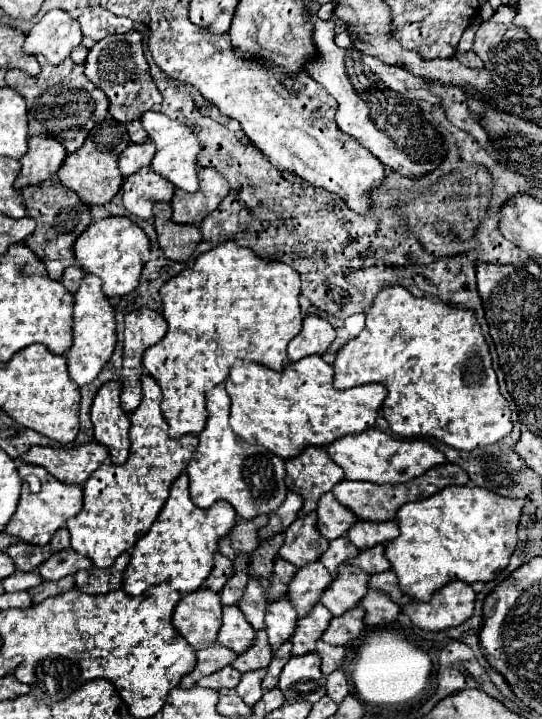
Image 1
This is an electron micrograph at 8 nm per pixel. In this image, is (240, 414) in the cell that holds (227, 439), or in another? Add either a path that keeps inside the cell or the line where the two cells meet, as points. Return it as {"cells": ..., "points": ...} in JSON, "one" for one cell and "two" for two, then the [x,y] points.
{"cells":"two","points":[[224,385],[227,394],[231,397],[229,422],[235,434],[240,436],[248,445],[264,446],[276,457],[282,458],[285,461]]}

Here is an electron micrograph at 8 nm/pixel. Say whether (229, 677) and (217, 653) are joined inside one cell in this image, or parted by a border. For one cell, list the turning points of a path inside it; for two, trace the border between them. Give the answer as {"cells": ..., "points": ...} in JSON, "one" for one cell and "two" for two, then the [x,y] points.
{"cells":"two","points":[[198,685],[201,678],[231,665]]}

